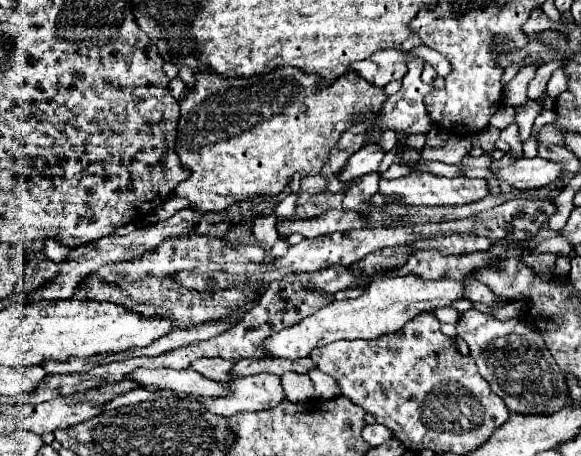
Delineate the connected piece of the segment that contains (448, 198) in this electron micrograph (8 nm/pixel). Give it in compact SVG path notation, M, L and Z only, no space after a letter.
M411 163L411 173L399 179L381 179L379 181L379 193L381 195L395 195L401 199L403 205L467 205L467 203L475 203L483 197L487 197L491 193L491 187L485 179L469 179L469 177L461 177L461 179L447 179L447 177L439 177L433 173L425 173L425 171L417 171L415 163Z

